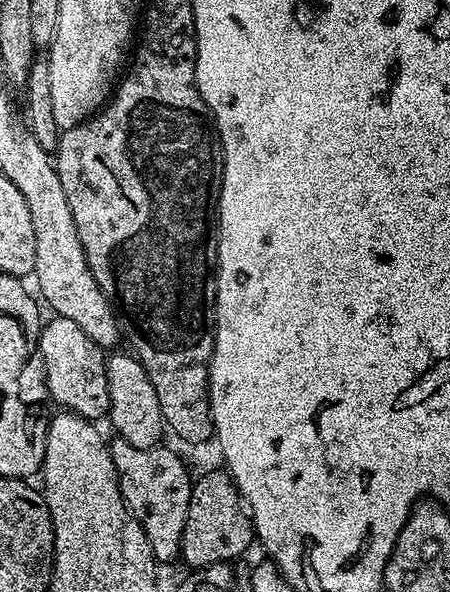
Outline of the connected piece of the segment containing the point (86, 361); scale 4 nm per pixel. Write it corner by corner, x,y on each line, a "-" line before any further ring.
55,315
42,324
37,344
37,359
41,364
51,403
62,410
72,411
82,419
99,421
109,409
109,381
107,380
107,355
74,321

